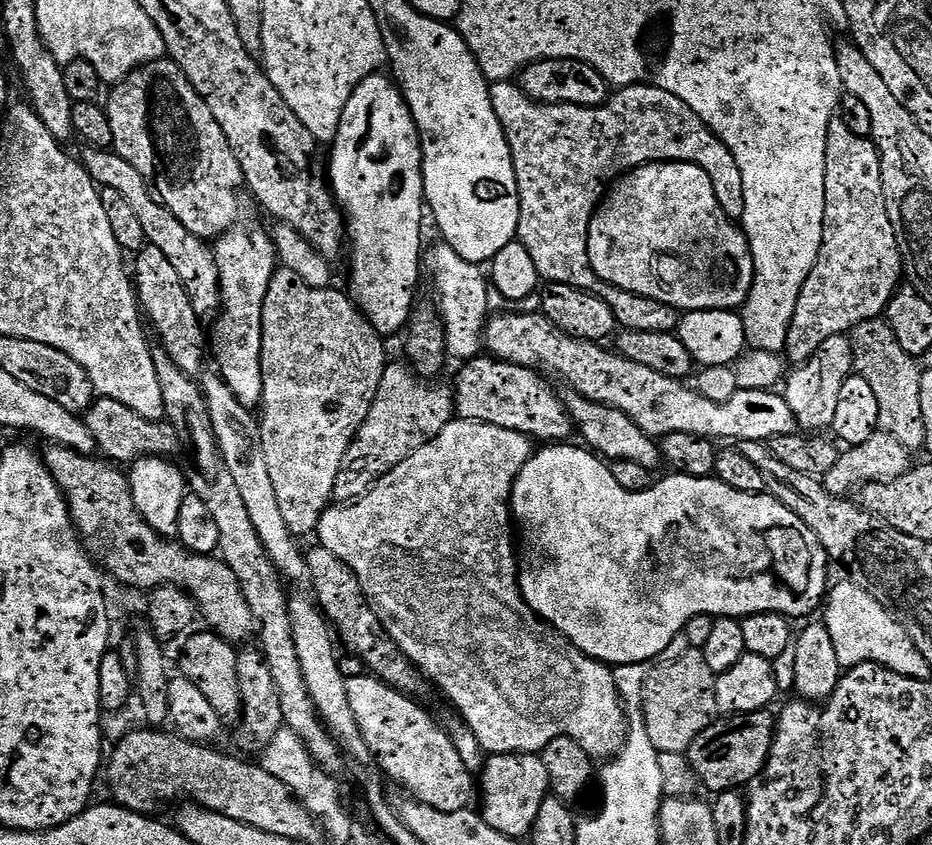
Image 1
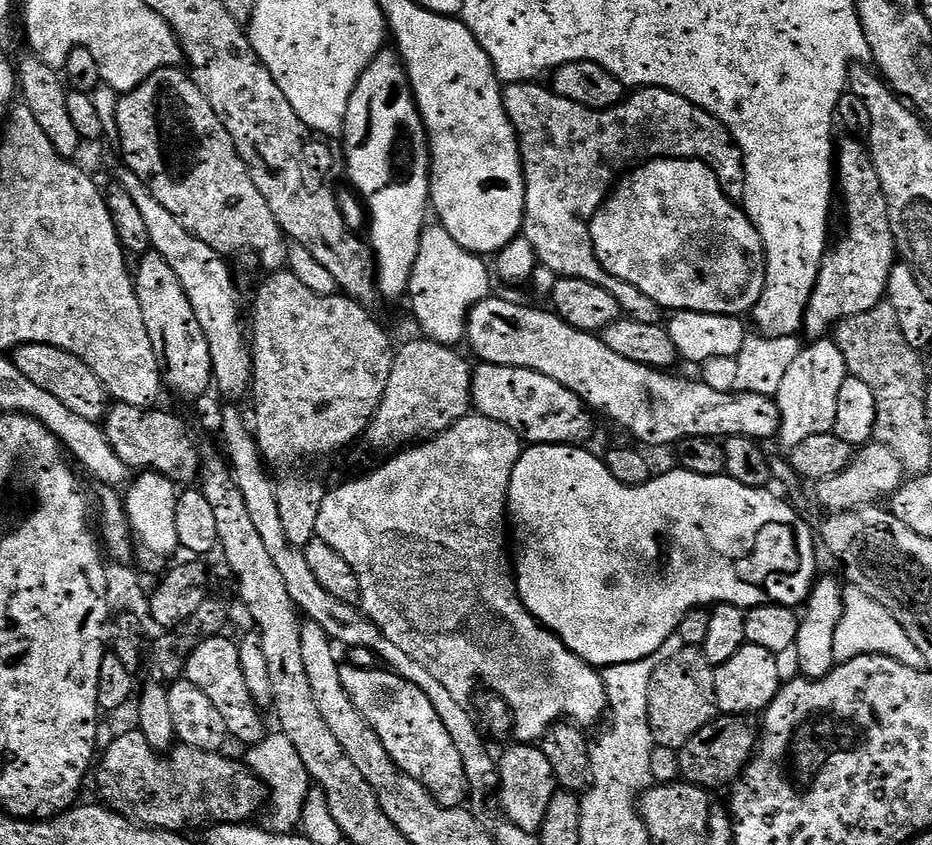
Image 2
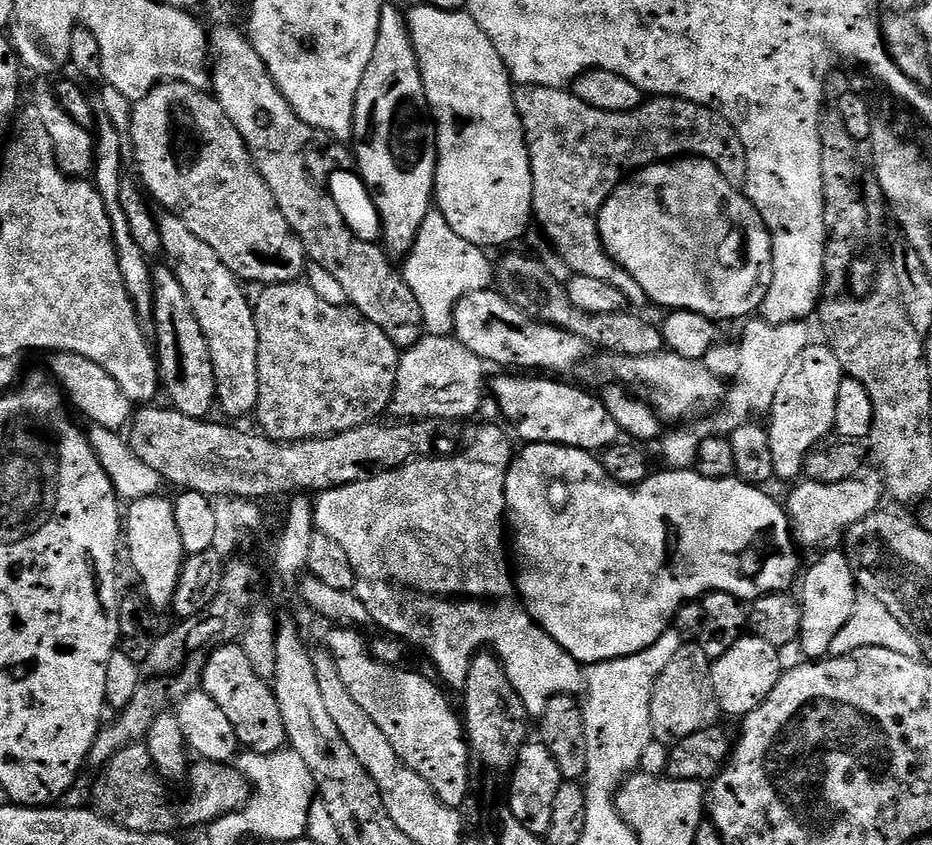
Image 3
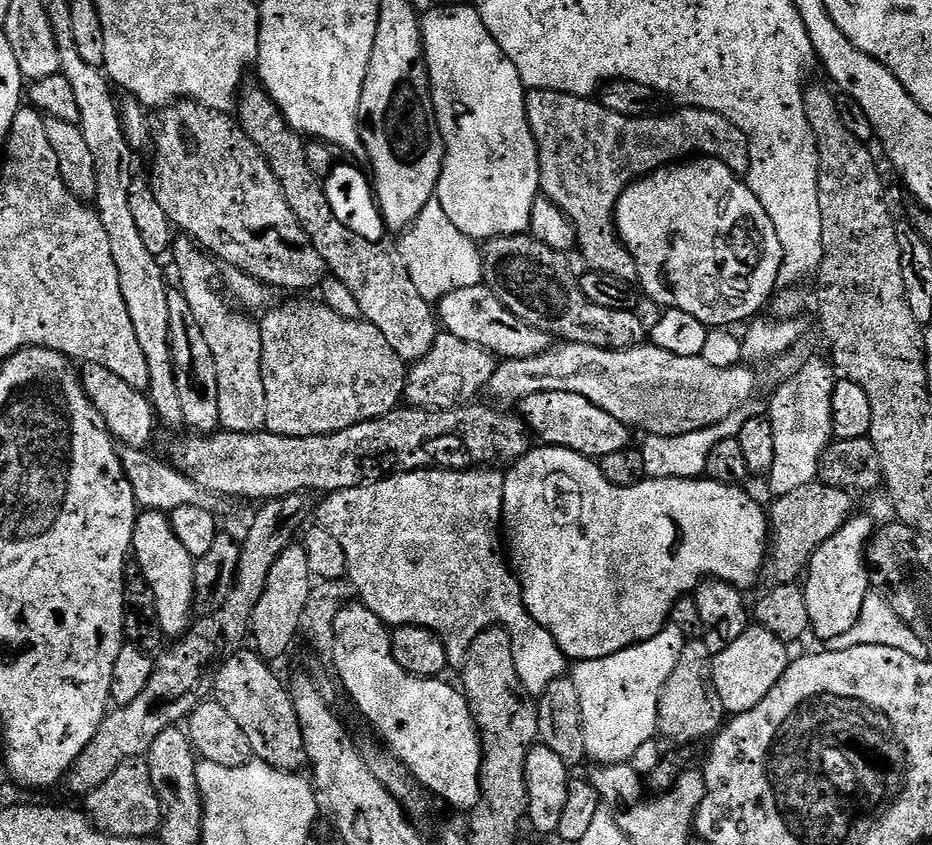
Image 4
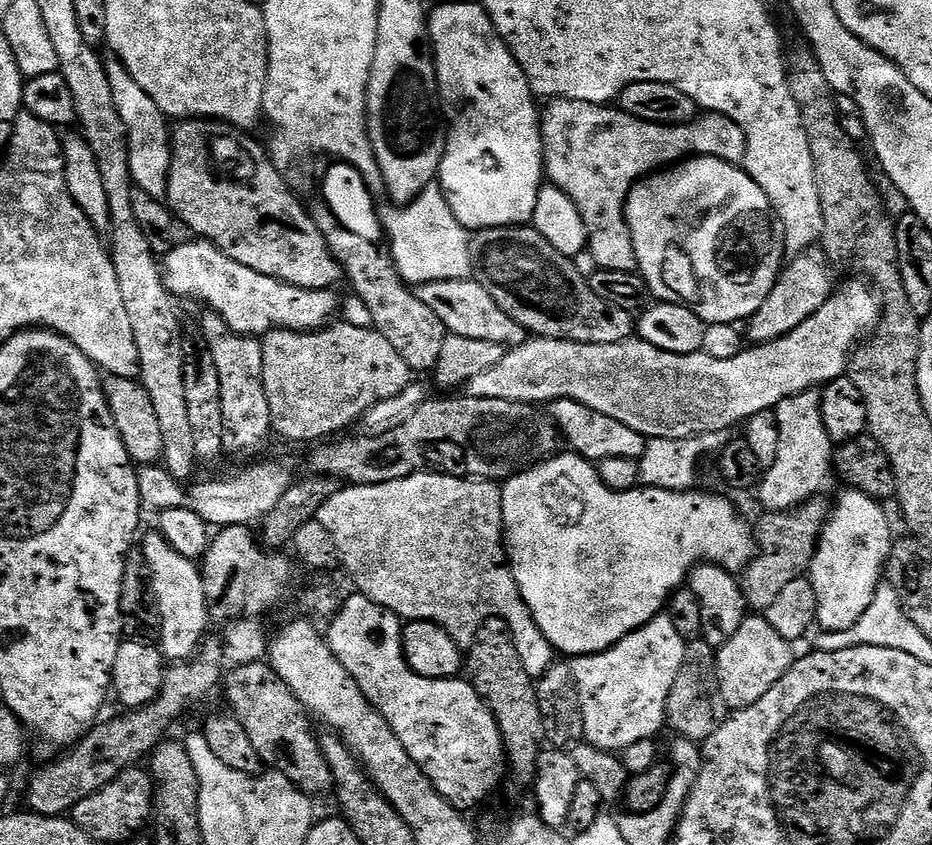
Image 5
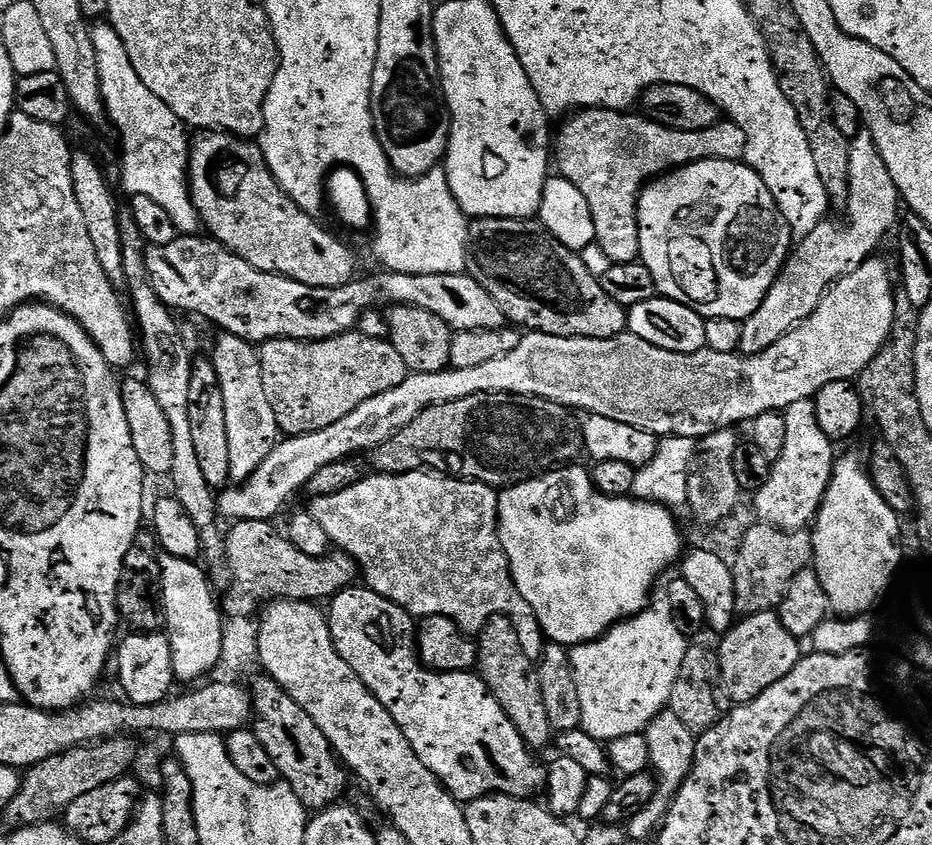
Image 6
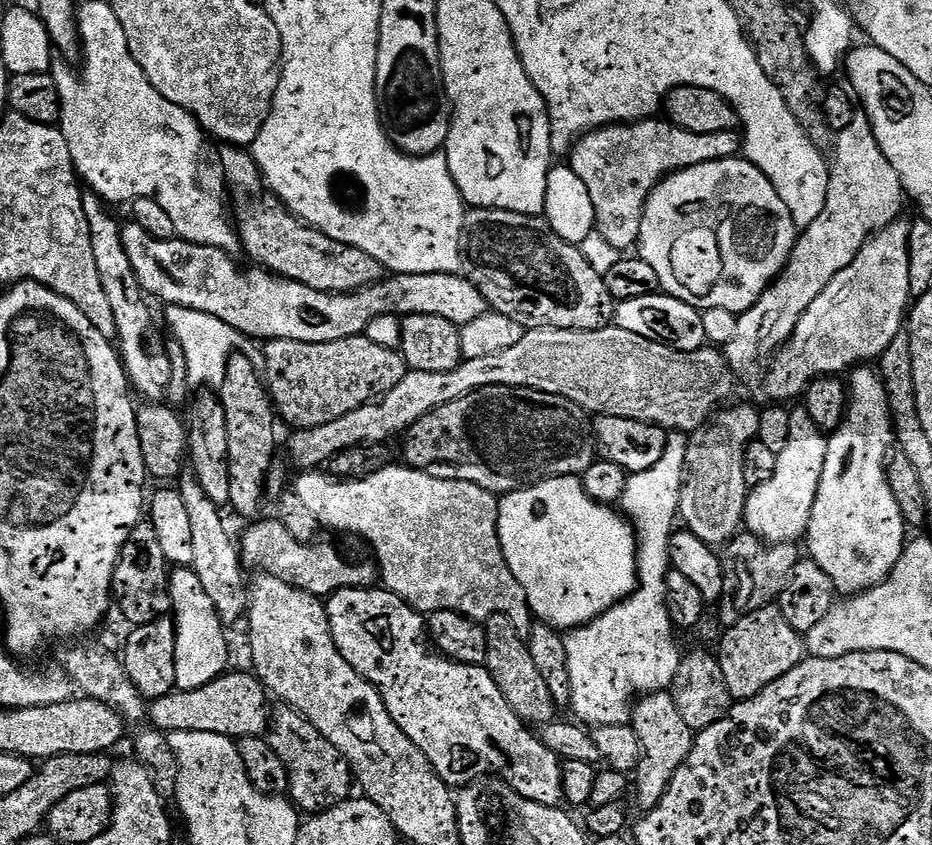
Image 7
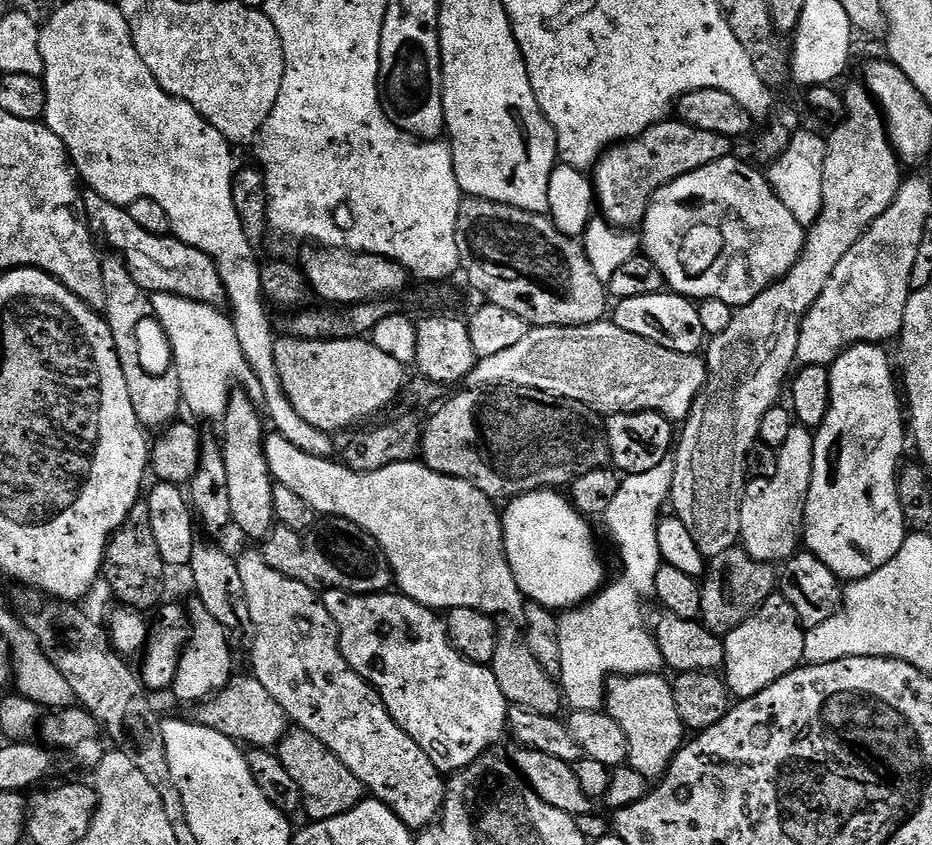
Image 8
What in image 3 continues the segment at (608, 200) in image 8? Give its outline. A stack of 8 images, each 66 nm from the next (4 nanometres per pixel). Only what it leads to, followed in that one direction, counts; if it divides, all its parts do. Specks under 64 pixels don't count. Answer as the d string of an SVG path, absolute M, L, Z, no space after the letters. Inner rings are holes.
M521 84L515 89L515 94L516 109L522 118L522 130L530 154L532 214L535 223L540 223L541 230L548 235L549 242L564 259L569 273L607 282L609 286L622 290L633 309L644 310L640 308L649 307L650 301L642 286L638 286L638 282L630 278L627 270L614 262L614 258L610 258L610 254L604 249L600 237L602 206L608 201L612 191L632 173L649 168L651 164L677 158L699 158L714 162L714 166L722 170L730 186L743 189L748 183L748 167L746 146L742 146L742 138L738 138L738 130L734 130L734 126L730 126L730 122L726 122L726 118L722 118L722 114L718 114L713 108L673 96L645 99L643 104L629 112L607 112L594 110L594 106L586 106L586 102L564 88Z

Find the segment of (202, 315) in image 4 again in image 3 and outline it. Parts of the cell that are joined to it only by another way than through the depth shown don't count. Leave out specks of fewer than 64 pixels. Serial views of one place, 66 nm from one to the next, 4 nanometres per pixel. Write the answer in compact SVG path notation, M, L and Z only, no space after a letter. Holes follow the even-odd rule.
M161 211L157 215L158 230L162 234L160 251L167 267L182 282L190 310L206 334L206 346L210 346L210 358L214 362L216 399L219 411L228 416L249 416L256 411L258 402L258 326L253 301L244 293L245 285L237 280L227 266L190 231L172 212Z

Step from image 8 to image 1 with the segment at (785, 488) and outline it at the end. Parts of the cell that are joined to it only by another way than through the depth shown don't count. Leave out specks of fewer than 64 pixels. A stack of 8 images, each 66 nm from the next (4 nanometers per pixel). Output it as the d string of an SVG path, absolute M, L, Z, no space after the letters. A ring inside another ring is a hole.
M844 334L826 338L824 345L805 364L799 365L795 371L793 376L791 373L787 377L782 388L782 395L790 406L790 410L794 410L797 425L812 434L831 429L834 413L838 407L838 394L842 391L842 382L846 382L846 378L853 375L854 372L851 339Z

